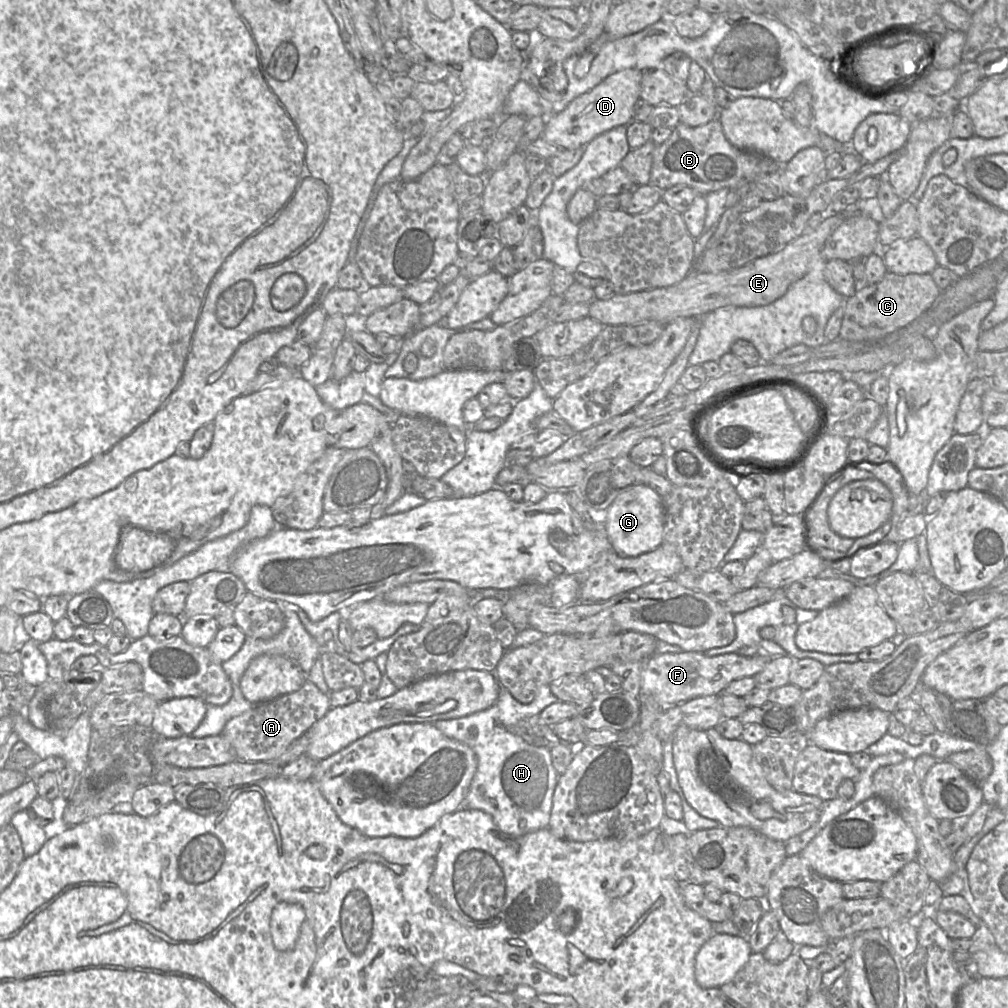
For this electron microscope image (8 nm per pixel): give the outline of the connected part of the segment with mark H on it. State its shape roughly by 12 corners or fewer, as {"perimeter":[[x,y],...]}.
{"perimeter":[[559,699],[432,723],[468,745],[476,772],[459,808],[513,837],[549,827],[559,776],[550,749],[508,727]]}

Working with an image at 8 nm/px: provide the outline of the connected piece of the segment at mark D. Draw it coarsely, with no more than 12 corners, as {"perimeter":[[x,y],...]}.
{"perimeter":[[617,71],[562,111],[542,137],[585,147],[633,120],[644,71]]}

